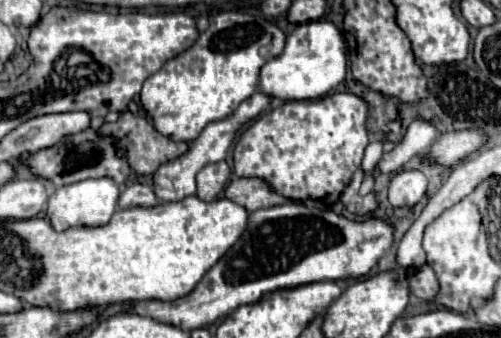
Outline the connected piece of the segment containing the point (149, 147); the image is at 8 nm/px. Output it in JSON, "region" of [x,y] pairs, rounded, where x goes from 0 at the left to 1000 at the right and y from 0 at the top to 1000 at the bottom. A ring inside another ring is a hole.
{"region":[[[244,331],[236,343],[232,361],[212,361],[204,379],[200,379],[200,396],[216,396],[216,402],[232,402],[236,408],[236,432],[240,432],[240,450],[251,456],[255,467],[255,485],[267,509],[291,521],[291,515],[307,515],[311,497],[319,485],[331,485],[335,473],[347,473],[351,462],[367,456],[375,444],[375,426],[371,420],[343,420],[335,408],[327,408],[311,379],[307,367],[291,349],[291,343],[279,343],[279,337],[263,337],[263,331]]]}

